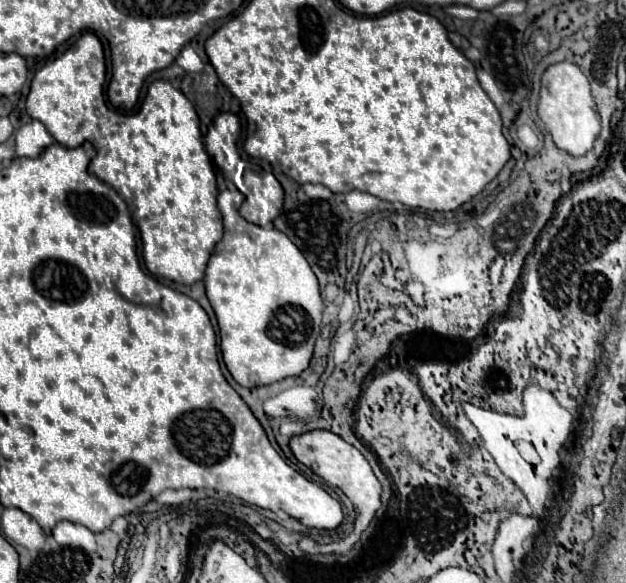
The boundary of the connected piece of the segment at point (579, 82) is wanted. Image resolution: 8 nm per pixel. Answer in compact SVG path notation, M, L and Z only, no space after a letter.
M563 61L557 65L549 65L545 69L541 77L541 95L537 113L545 123L547 131L551 133L555 145L571 155L585 155L599 135L599 113L591 97L589 79L585 77L583 69L575 63Z

